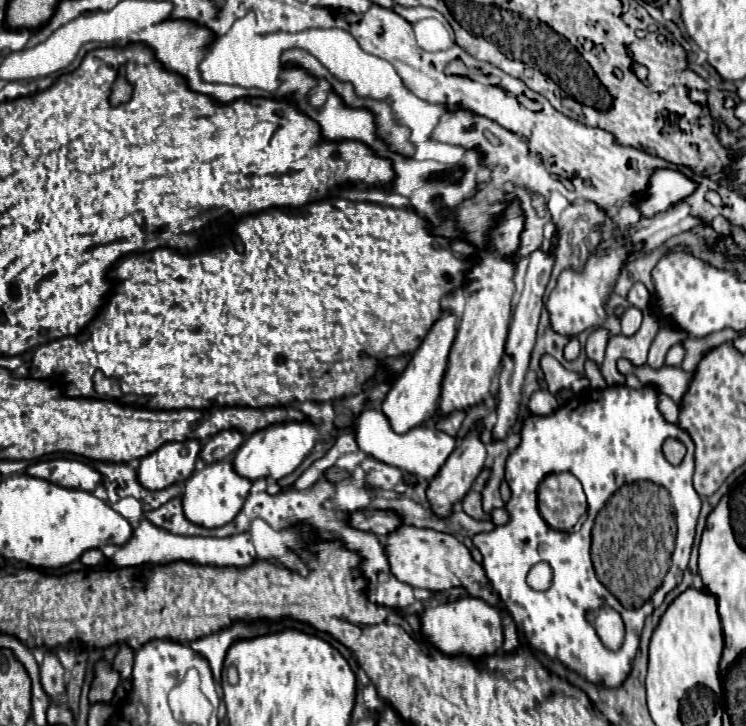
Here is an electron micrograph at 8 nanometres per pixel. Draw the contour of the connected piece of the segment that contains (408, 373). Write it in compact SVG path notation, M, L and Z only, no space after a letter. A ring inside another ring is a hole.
M444 314L432 326L428 336L422 340L420 348L414 352L404 372L392 380L392 386L382 402L382 412L386 412L386 418L390 420L390 426L394 428L394 432L408 432L410 428L422 424L434 414L438 406L440 384L442 384L442 376L448 364L448 352L452 348L454 336L456 336L456 318L454 314Z

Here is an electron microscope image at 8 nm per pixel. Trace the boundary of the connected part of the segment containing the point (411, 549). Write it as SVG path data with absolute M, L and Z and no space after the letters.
M402 524L394 532L386 534L384 548L386 548L386 558L390 562L390 570L400 582L426 588L430 592L446 592L452 586L464 586L470 596L482 598L492 606L498 602L484 574L484 568L478 562L474 562L468 548L452 534Z

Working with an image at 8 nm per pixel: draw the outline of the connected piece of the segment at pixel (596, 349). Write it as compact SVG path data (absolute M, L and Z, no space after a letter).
M596 328L590 336L588 336L588 342L586 342L586 354L592 362L596 362L598 366L602 366L602 360L604 360L604 350L606 350L606 342L608 342L610 334L602 328Z

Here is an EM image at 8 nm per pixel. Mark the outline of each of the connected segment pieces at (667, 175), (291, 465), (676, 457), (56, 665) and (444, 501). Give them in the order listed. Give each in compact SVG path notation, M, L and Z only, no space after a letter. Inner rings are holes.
M662 168L656 170L650 178L650 188L648 188L648 198L638 204L638 210L642 216L650 218L660 212L666 212L670 206L692 194L696 184L688 180L682 172Z
M286 422L286 424L268 426L260 432L250 434L250 438L246 438L242 446L236 450L232 458L234 472L238 472L238 476L244 476L248 480L258 480L258 478L280 480L300 466L300 462L308 456L308 452L318 440L320 440L320 424Z
M668 438L662 446L662 452L664 452L664 458L670 462L670 464L680 464L684 454L686 454L686 448L680 440L674 440L674 438Z
M46 650L44 662L40 666L40 678L42 678L42 688L50 698L56 698L66 690L64 684L64 668L56 656L54 650Z
M470 432L460 444L458 448L450 454L450 458L446 460L446 464L442 466L442 470L436 474L436 478L430 482L428 486L428 492L426 492L426 498L428 498L428 504L430 504L430 510L438 516L438 518L446 518L454 504L462 502L464 496L470 492L474 480L478 478L478 474L482 472L484 468L484 460L486 460L486 450L484 450L484 444L480 442L478 434L476 432Z

